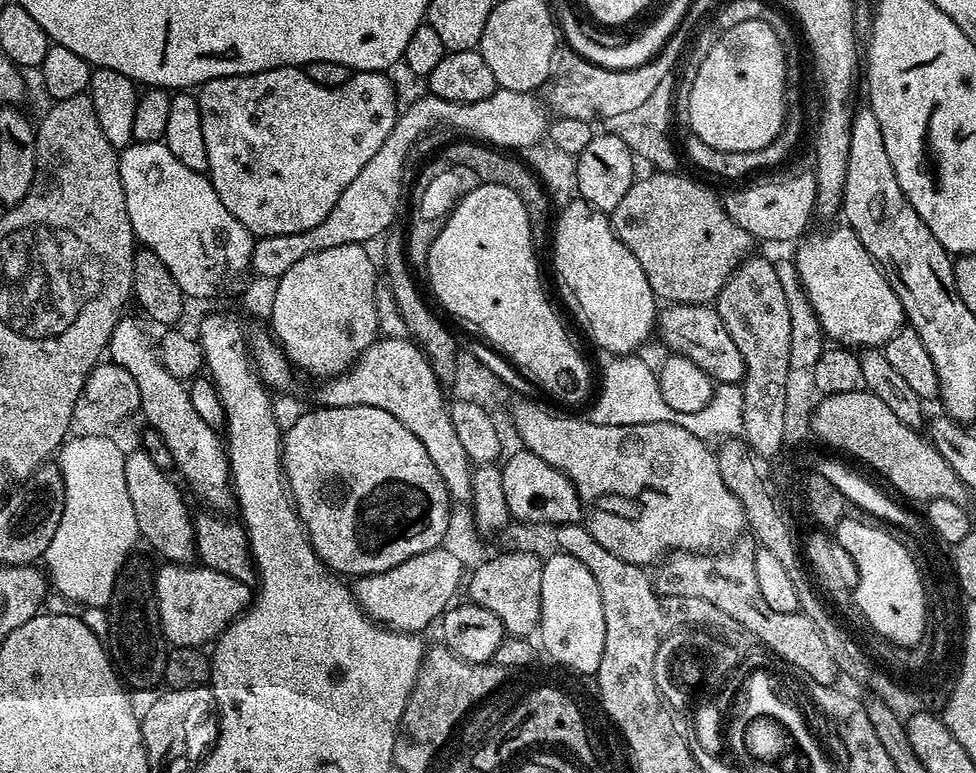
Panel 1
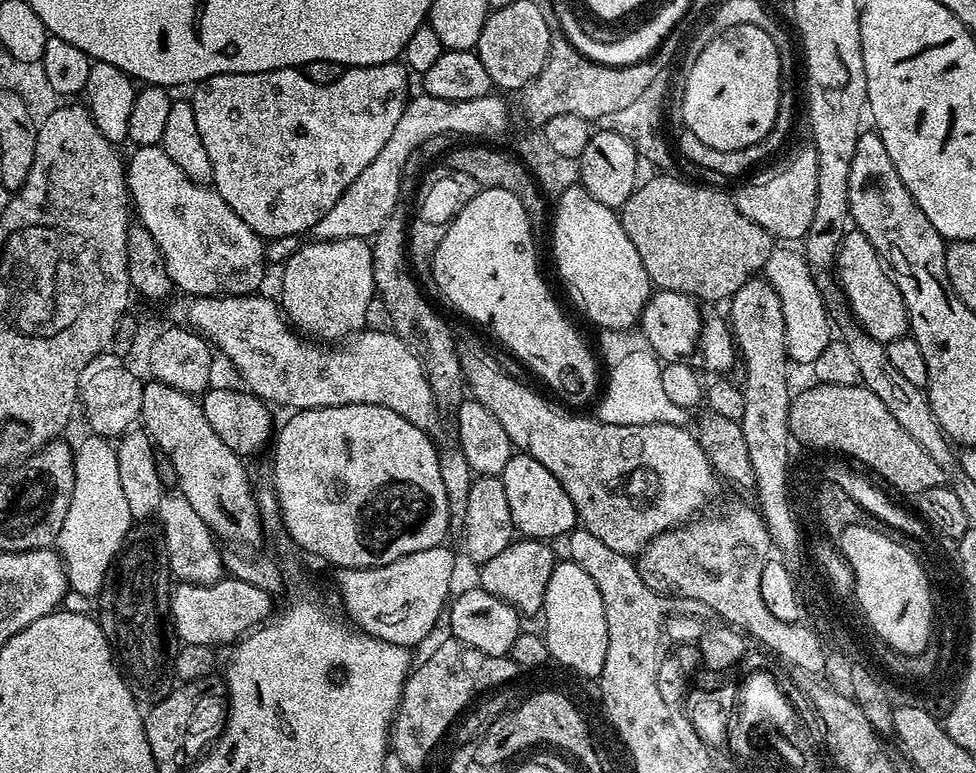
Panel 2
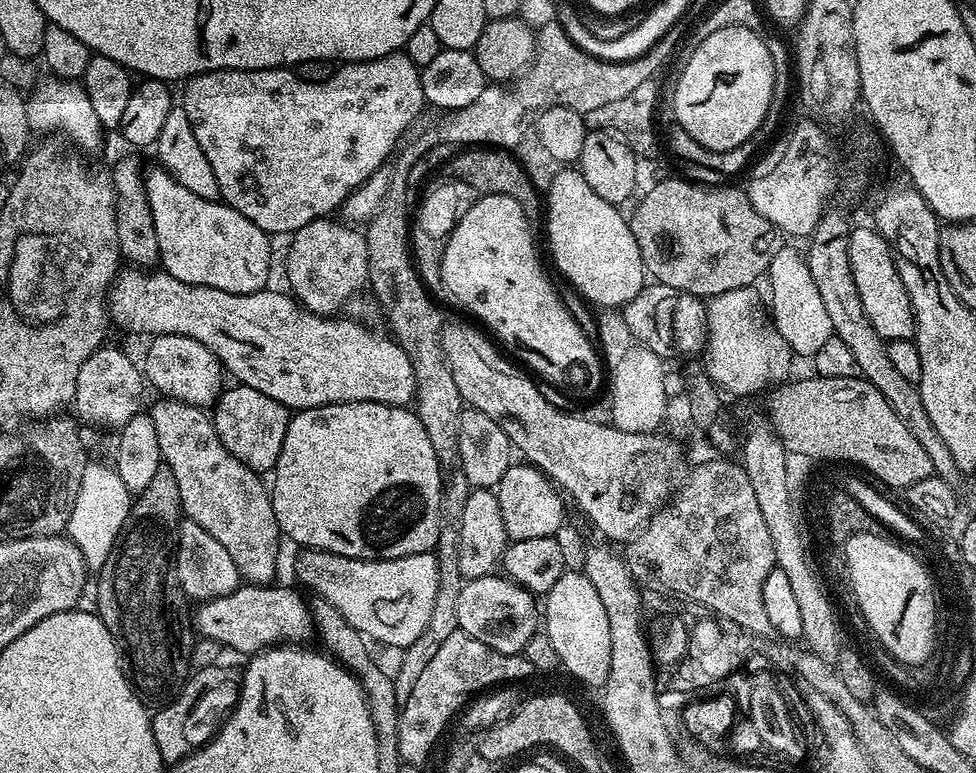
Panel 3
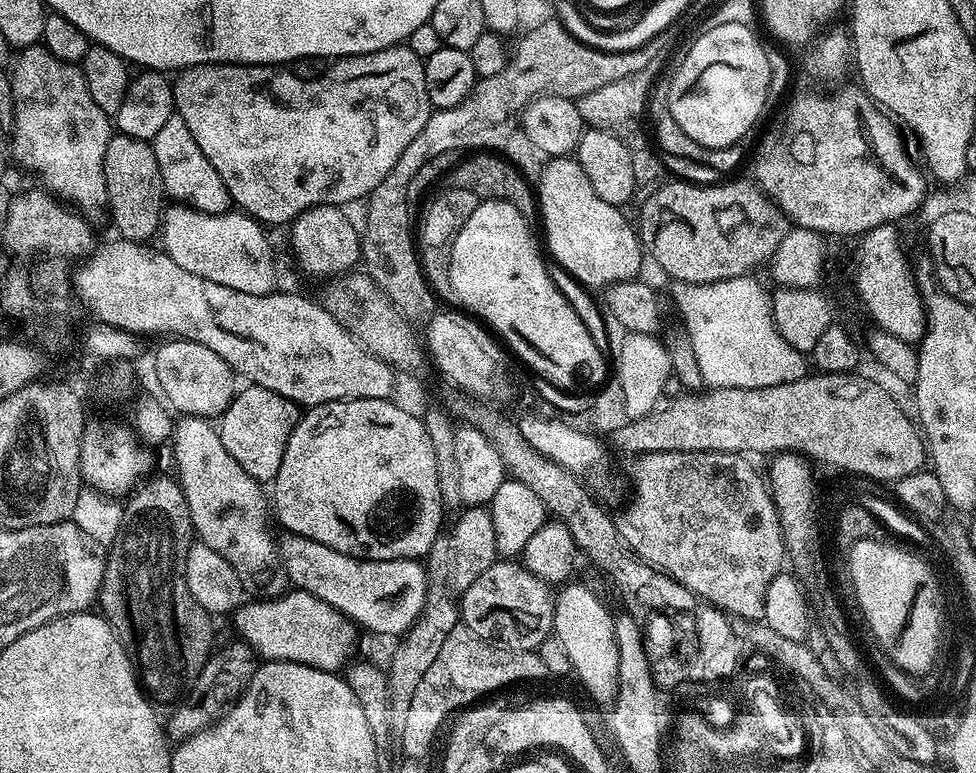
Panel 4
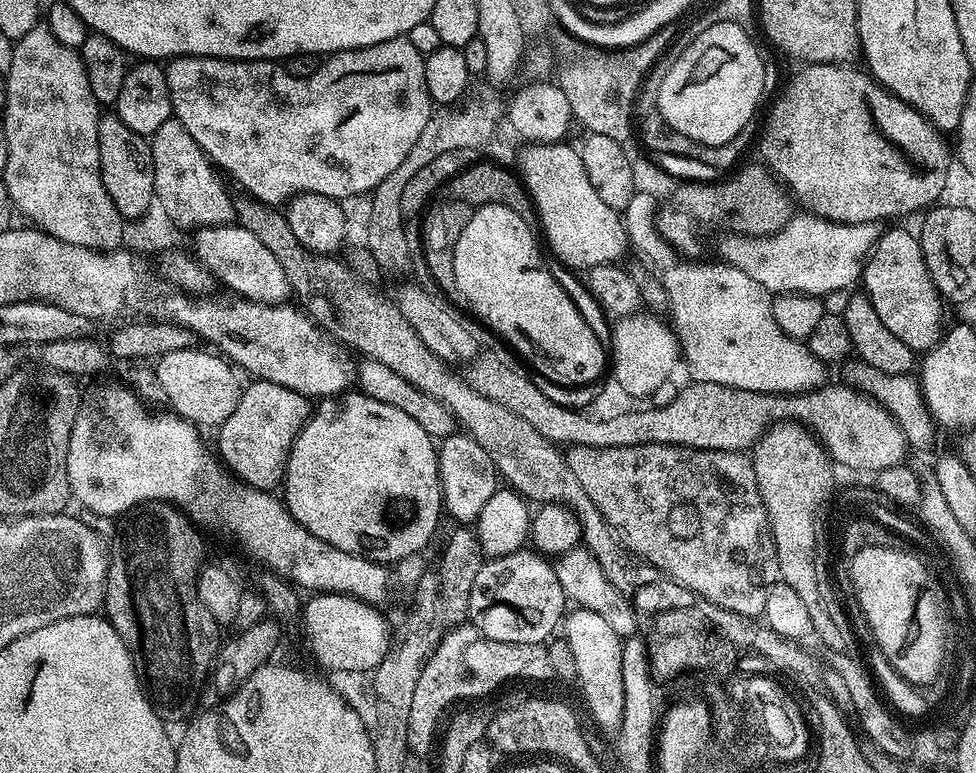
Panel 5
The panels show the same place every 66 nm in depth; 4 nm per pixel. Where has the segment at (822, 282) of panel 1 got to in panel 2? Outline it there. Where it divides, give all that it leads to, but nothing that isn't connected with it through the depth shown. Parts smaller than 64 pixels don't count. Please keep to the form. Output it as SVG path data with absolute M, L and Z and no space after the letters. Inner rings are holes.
M852 230L844 237L844 245L836 256L835 273L853 317L875 340L881 340L886 346L909 331L906 302L902 302L902 294L881 253L870 246L866 234Z

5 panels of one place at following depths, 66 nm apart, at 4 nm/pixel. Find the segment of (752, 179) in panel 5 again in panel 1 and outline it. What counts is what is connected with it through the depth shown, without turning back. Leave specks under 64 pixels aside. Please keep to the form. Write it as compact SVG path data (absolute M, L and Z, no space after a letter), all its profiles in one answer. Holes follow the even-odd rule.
M655 171L645 180L633 181L630 190L610 214L612 228L638 259L657 299L674 304L710 304L737 265L751 255L754 238L726 214L719 195L702 183L680 175L678 172Z

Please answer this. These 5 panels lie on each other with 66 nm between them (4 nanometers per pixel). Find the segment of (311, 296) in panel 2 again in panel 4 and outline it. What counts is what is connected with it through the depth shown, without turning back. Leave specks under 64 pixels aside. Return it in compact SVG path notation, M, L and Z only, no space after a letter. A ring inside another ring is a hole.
M319 204L318 206L314 206L292 221L290 231L292 231L292 248L296 251L296 260L300 263L301 270L309 272L312 276L332 276L328 278L339 278L353 271L361 263L361 233L356 232L354 227L350 226L350 221L346 218L343 207L335 204Z

